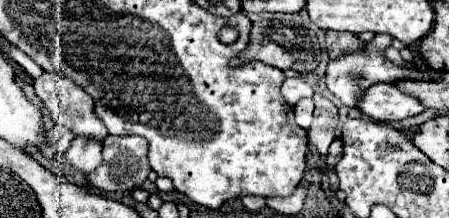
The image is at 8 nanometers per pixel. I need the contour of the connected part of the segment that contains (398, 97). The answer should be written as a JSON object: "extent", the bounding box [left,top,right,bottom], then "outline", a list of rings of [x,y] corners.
{"extent":[360,85,424,121],"outline":[[[374,85],[360,99],[360,111],[374,121],[400,121],[424,113],[420,99],[402,93],[396,85]]]}

